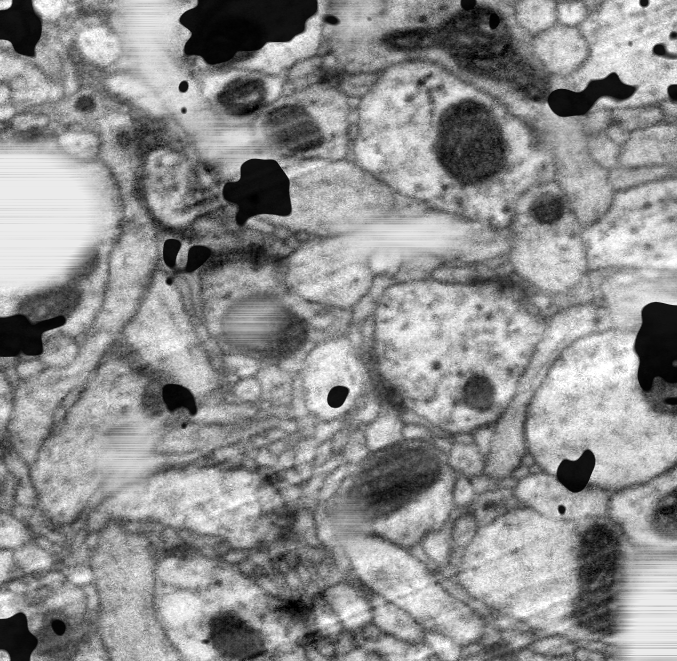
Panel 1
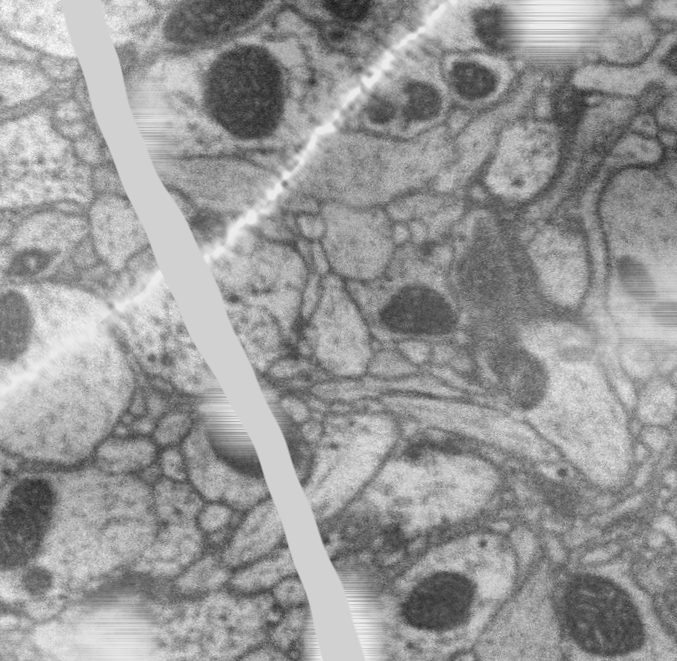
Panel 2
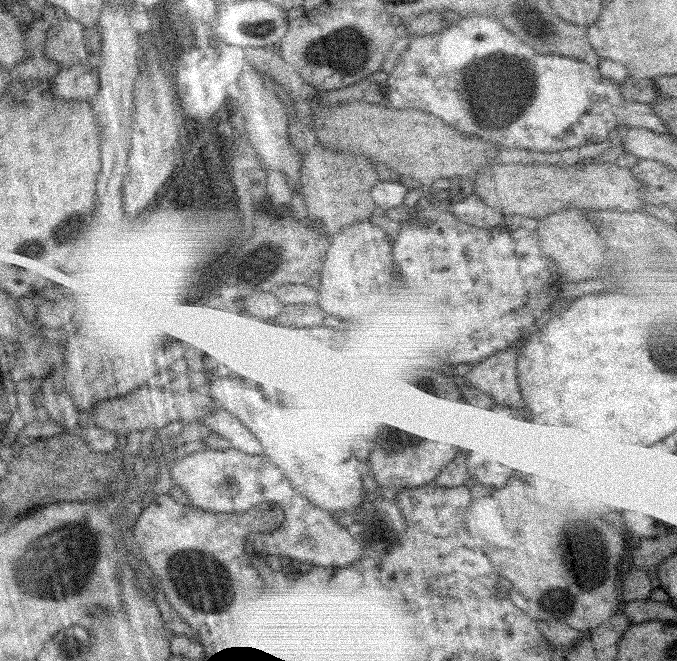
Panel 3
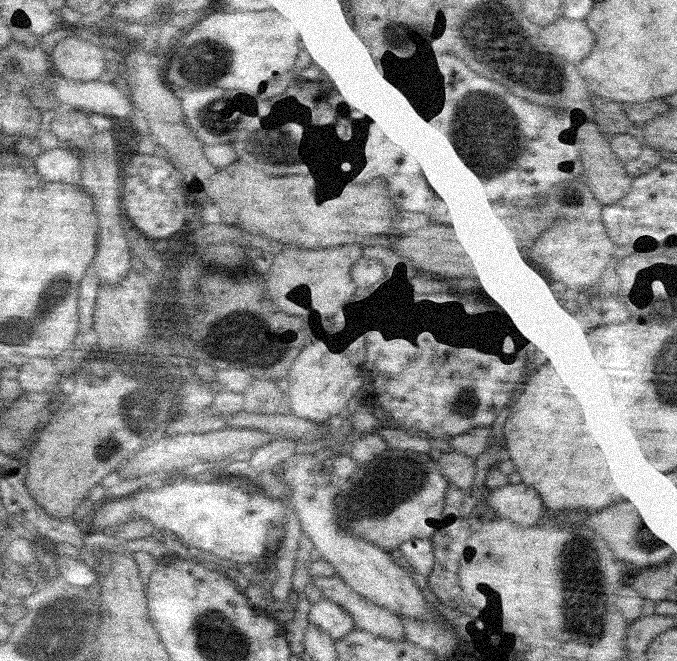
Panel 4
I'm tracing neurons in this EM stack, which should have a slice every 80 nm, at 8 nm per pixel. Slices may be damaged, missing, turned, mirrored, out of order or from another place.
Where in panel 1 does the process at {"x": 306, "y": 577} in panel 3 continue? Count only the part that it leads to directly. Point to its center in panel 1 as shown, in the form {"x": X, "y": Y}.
{"x": 351, "y": 605}

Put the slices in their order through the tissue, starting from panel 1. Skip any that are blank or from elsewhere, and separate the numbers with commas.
1, 4, 2, 3

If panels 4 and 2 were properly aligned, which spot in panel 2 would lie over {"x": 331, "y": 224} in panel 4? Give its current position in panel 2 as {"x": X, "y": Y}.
{"x": 343, "y": 181}

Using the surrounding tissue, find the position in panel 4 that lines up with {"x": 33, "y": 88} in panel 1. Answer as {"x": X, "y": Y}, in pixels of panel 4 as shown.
{"x": 18, "y": 100}

